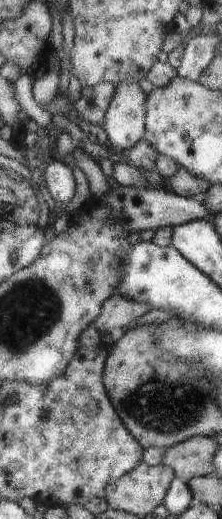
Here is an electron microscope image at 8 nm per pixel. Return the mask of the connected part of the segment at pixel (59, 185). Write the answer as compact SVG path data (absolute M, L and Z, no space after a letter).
M50 157L45 175L47 187L56 202L70 203L78 191L74 171L62 162L62 159Z

